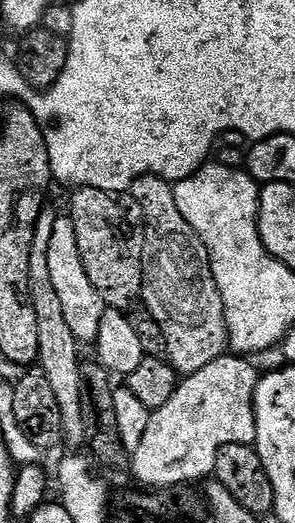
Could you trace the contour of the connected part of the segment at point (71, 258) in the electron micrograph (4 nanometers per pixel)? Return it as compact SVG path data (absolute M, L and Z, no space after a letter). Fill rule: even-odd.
M67 214L56 215L53 222L53 238L49 238L49 275L53 277L53 287L57 290L61 311L65 314L65 322L69 322L69 330L73 330L76 340L80 342L94 341L105 305L97 290L93 290L93 282L89 282L89 274L85 274L85 266L77 250L77 230L73 226L70 215Z

